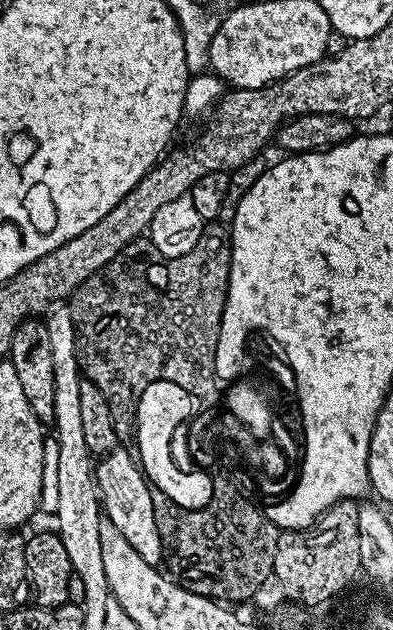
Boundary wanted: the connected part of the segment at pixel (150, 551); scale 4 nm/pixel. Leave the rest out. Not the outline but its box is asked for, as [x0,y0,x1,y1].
[96,449,164,566]

